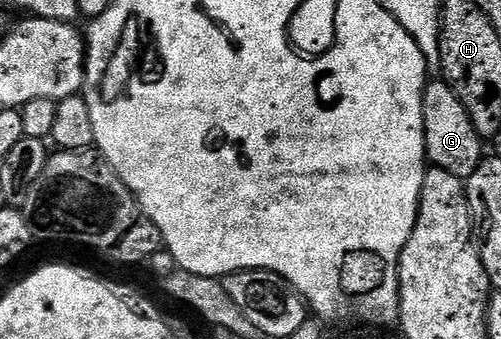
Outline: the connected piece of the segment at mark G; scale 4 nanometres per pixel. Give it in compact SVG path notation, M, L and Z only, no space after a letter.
M427 81L422 97L422 111L429 165L444 168L444 172L452 172L452 176L463 180L470 178L472 172L476 172L476 168L482 163L484 140L476 132L464 104L460 104L460 96L456 96L456 92L452 92L450 85L444 81Z

